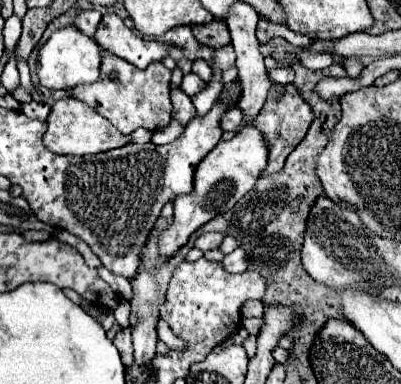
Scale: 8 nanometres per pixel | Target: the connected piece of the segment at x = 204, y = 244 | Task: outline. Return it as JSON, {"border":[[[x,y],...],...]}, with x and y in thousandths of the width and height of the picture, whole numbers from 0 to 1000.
{"border":[[[511,604],[501,609],[491,625],[486,625],[486,646],[496,651],[531,651],[531,646],[546,646],[551,625],[556,625],[561,609],[546,609],[546,604]]]}

